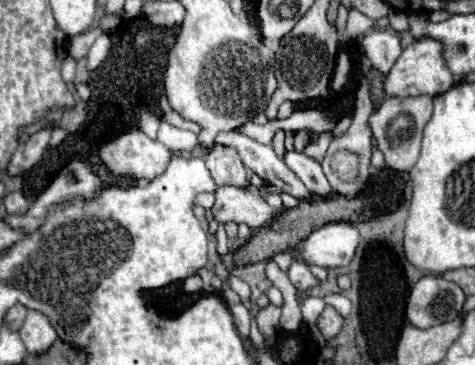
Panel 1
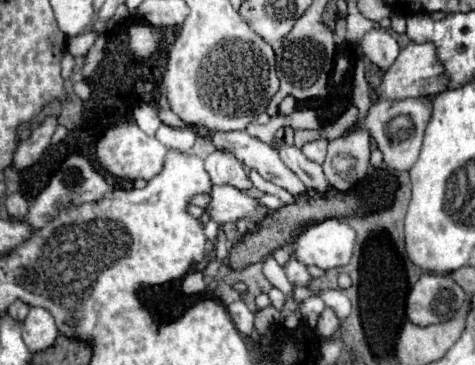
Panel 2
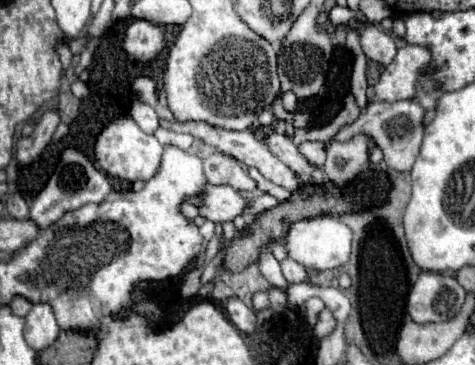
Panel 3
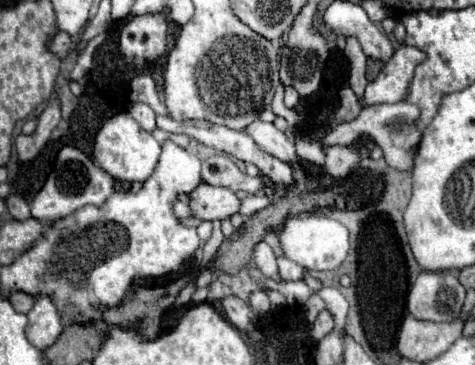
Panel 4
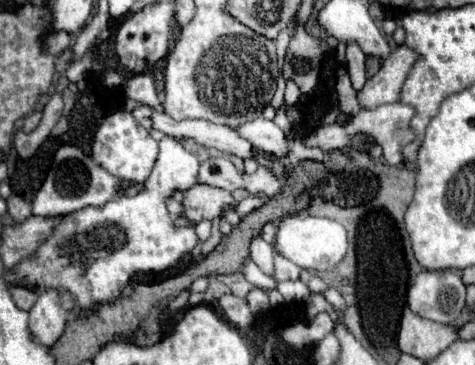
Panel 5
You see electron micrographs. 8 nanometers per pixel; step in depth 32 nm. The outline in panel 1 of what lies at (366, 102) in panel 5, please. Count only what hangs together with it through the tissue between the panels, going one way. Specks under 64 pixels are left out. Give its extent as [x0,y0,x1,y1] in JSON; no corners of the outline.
[384,38,454,98]

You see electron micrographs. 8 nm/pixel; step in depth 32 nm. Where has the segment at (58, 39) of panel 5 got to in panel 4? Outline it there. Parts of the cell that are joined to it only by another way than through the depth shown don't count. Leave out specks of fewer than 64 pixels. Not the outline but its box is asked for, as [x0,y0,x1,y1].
[50,32,72,58]

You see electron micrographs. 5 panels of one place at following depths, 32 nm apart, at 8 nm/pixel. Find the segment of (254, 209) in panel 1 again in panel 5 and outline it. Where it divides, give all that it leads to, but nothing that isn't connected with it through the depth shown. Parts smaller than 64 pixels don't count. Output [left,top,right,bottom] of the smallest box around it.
[182,184,236,224]

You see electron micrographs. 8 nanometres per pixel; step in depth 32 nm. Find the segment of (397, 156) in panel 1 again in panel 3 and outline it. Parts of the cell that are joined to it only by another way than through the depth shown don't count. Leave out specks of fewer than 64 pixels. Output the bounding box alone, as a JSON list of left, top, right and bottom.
[332,100,424,170]

